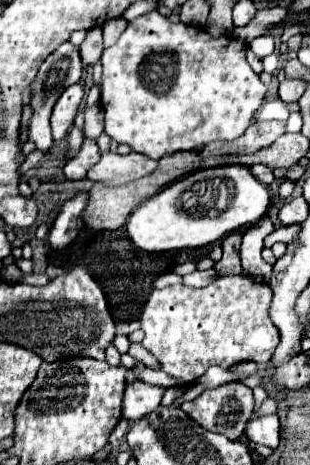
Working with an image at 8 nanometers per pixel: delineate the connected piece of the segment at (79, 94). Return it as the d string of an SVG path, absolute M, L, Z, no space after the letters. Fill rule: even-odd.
M79 83L71 85L67 91L61 93L51 113L51 129L55 141L61 141L67 135L69 127L73 127L73 119L77 115L81 99L83 99L83 87Z

